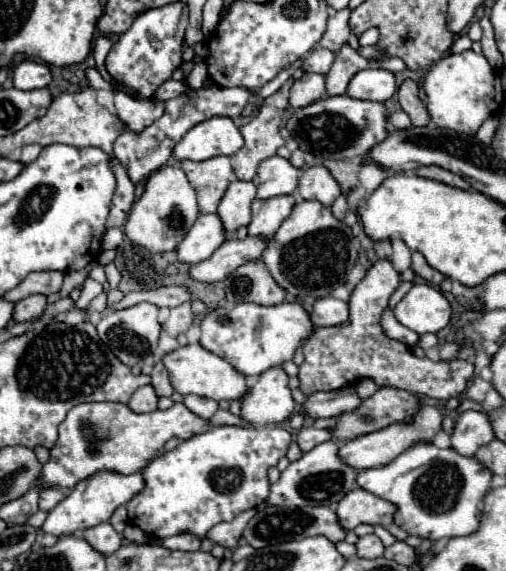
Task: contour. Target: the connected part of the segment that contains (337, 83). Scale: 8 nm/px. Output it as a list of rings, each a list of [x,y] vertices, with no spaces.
[[[345,45],[335,55],[335,63],[333,63],[329,75],[325,77],[325,81],[327,81],[327,95],[345,95],[351,77],[355,73],[363,71],[363,69],[373,69],[373,67],[377,67],[377,63],[371,63],[371,61],[363,59],[349,45]]]

